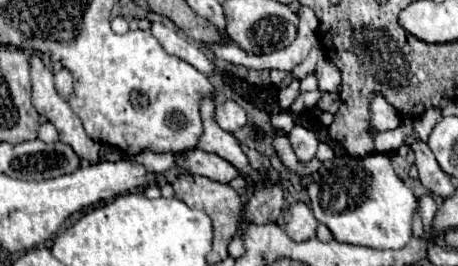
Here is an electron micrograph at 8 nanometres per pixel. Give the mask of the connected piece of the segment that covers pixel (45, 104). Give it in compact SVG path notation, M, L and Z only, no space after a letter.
M31 55L31 79L33 79L33 103L41 115L45 115L59 131L61 143L67 143L73 147L73 151L89 161L91 165L99 163L99 143L91 141L85 131L81 121L75 117L67 101L59 97L55 91L53 95L53 73L41 63L37 55Z

